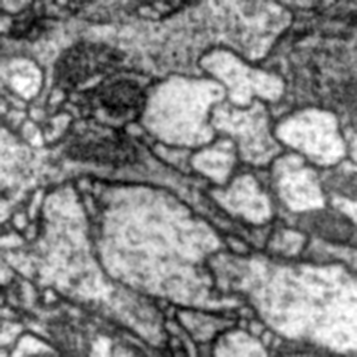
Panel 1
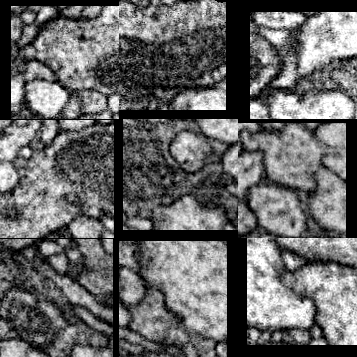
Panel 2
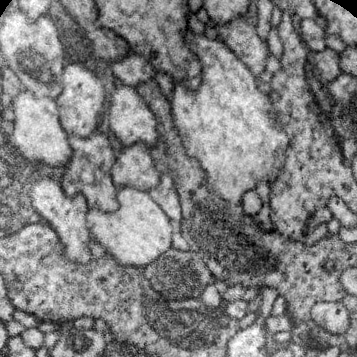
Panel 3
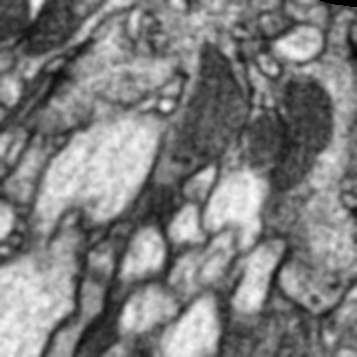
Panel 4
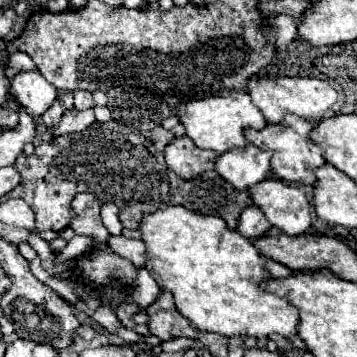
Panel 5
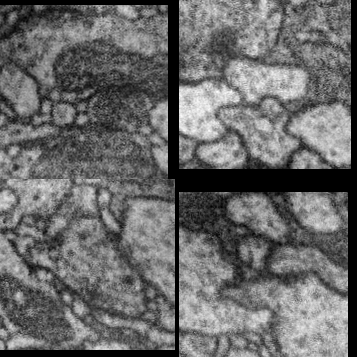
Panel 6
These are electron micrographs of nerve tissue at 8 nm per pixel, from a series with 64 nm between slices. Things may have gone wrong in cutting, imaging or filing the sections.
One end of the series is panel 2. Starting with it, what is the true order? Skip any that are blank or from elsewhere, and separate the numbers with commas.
2, 5, 6, 4, 3, 1

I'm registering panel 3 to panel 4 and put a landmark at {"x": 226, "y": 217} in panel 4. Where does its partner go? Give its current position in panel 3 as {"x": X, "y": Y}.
{"x": 123, "y": 204}

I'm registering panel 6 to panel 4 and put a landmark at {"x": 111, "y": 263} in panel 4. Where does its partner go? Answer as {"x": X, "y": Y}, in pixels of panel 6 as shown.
{"x": 263, "y": 245}

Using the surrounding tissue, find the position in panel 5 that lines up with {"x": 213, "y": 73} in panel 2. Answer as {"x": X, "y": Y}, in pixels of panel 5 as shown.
{"x": 225, "y": 83}

